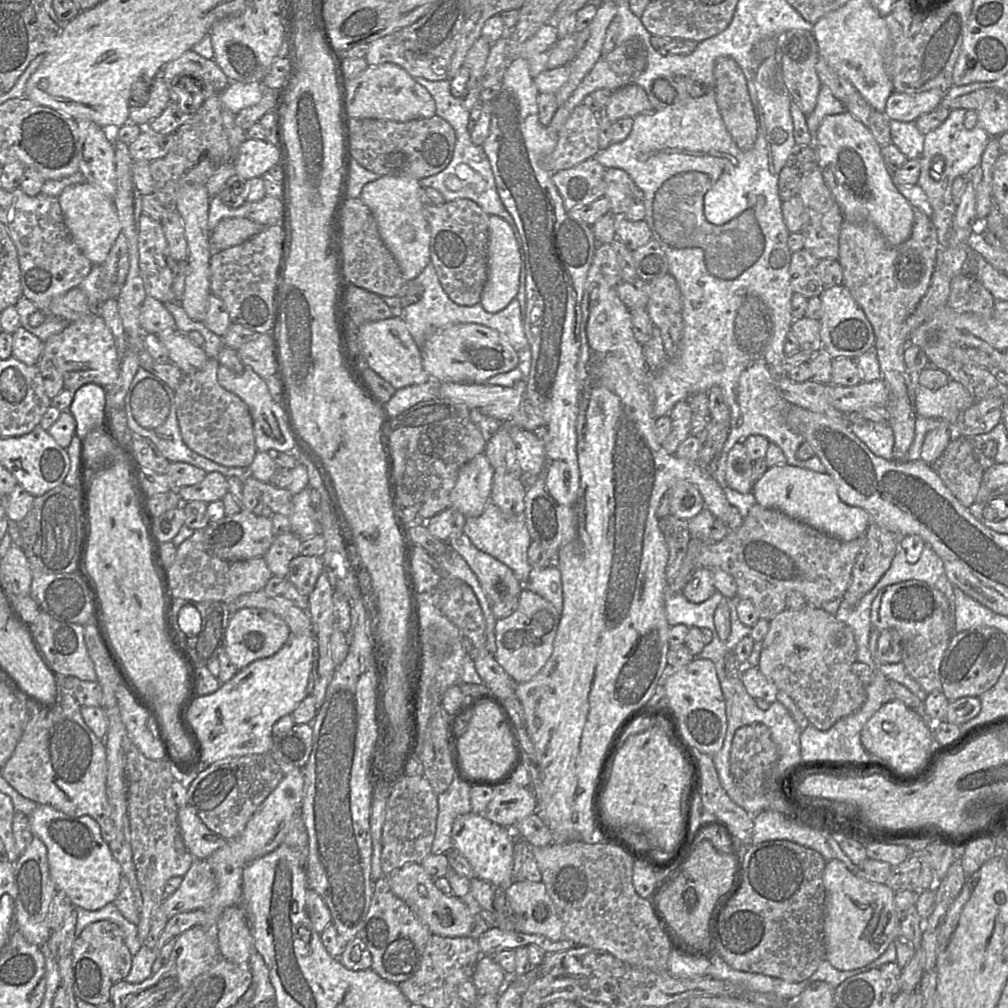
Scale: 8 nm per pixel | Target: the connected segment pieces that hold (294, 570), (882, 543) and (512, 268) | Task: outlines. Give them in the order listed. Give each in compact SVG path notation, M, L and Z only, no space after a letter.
M298 555L289 563L289 570L285 578L293 584L297 590L305 595L313 591L319 575L323 571L322 557Z
M871 522L865 533L865 543L859 551L851 580L842 601L855 606L889 569L898 549L899 537Z
M490 215L488 223L488 277L480 301L487 312L497 313L516 298L519 291L520 272L520 253L511 226L501 217Z

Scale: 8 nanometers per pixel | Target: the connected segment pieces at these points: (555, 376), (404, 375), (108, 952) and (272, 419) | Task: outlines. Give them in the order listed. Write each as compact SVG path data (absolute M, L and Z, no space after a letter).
M523 58L511 60L504 73L501 89L491 101L490 132L482 147L491 164L498 194L518 228L526 255L524 331L531 349L532 361L526 378L525 396L543 421L541 438L545 446L545 460L537 480L526 489L523 518L532 541L538 542L552 561L557 561L559 549L577 538L574 504L580 485L580 472L576 455L576 419L582 385L577 378L576 364L581 345L581 302L584 285L598 244L591 227L568 214L552 181L553 173L542 166L542 159L550 155L557 145L558 133L539 122L539 94L530 75L528 62Z
M392 316L384 320L363 323L358 328L358 340L369 367L396 390L410 385L423 384L430 379L422 365L421 349L400 317Z
M108 920L87 925L75 937L71 956L72 988L75 996L97 1007L110 1001L110 988L128 975L132 964L132 955L124 942L121 929Z
M220 365L217 371L219 384L226 390L238 396L248 407L255 437L256 452L268 452L271 449L296 456L297 448L288 431L283 412L271 397L265 379L261 378L251 367L244 366L241 374L234 373Z

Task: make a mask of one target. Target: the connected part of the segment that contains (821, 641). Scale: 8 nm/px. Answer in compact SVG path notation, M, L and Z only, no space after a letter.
M804 605L799 609L785 609L769 622L769 630L762 640L759 670L788 694L807 717L810 724L821 731L830 729L841 718L853 714L866 699L865 686L853 672L857 646L851 628L821 607Z

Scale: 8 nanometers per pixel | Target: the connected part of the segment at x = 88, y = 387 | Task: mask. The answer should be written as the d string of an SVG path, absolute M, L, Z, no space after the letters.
M86 384L74 392L69 407L76 421L76 435L81 441L86 435L100 425L105 404L106 389L97 384Z

